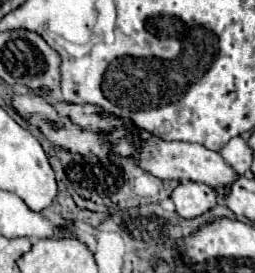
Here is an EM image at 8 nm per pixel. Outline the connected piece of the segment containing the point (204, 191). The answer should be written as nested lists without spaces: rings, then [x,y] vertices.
[[[199,182],[179,184],[173,190],[171,200],[175,202],[179,216],[187,218],[187,220],[197,218],[197,216],[201,216],[201,214],[205,214],[217,206],[215,190],[211,190],[211,186],[199,184]]]

